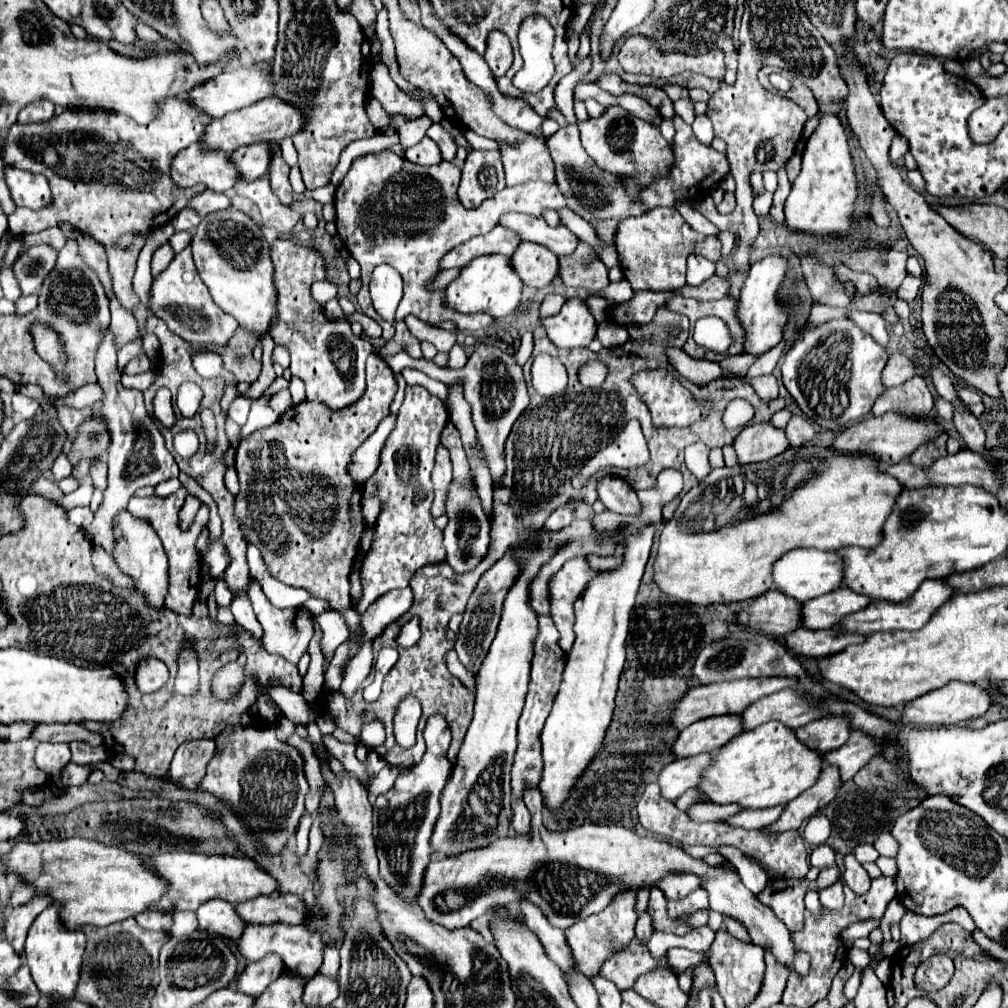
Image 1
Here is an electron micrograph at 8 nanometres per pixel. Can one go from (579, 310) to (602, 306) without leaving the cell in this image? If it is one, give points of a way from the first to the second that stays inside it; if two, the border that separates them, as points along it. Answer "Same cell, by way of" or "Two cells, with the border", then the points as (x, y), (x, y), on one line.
Two cells, with the border (585, 299), (587, 305), (589, 305), (589, 309), (591, 309), (591, 313), (593, 313), (593, 316), (595, 317), (595, 320), (598, 322), (598, 324)

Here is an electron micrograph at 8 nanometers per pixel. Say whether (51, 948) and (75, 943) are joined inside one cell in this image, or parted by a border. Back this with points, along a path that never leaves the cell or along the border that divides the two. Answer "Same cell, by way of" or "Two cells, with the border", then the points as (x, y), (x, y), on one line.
Same cell, by way of (57, 937)

